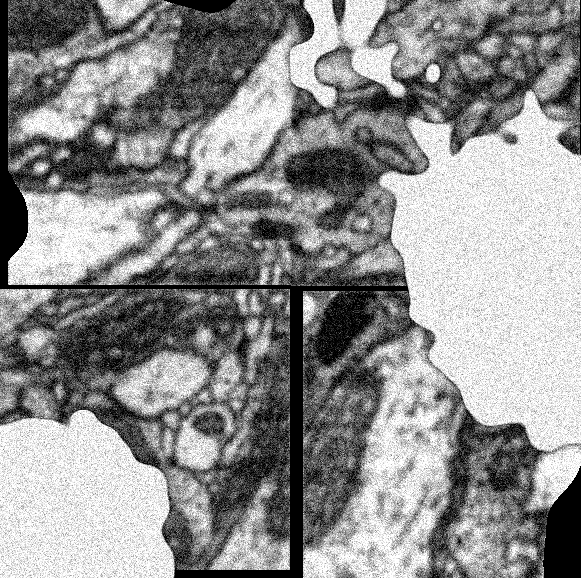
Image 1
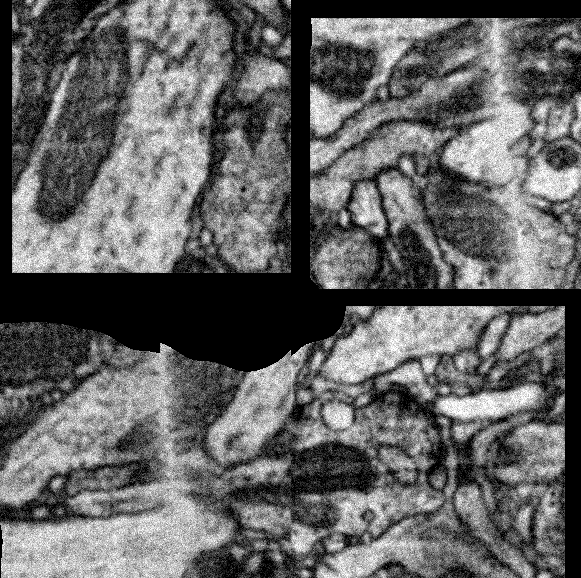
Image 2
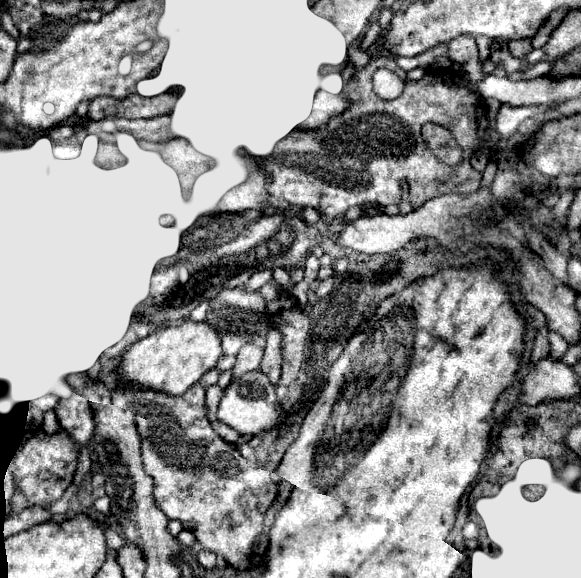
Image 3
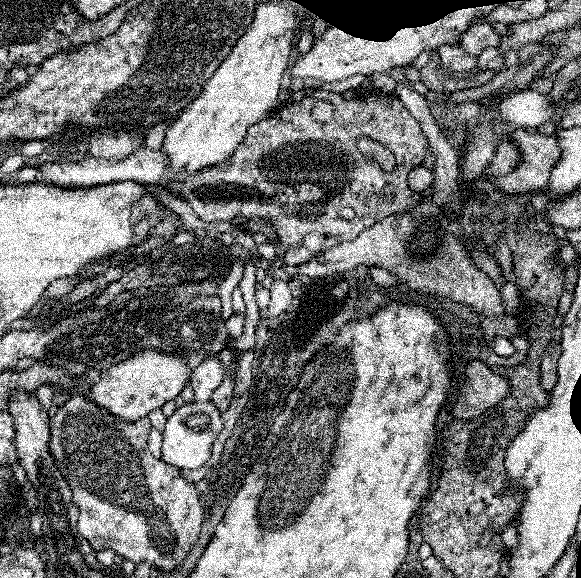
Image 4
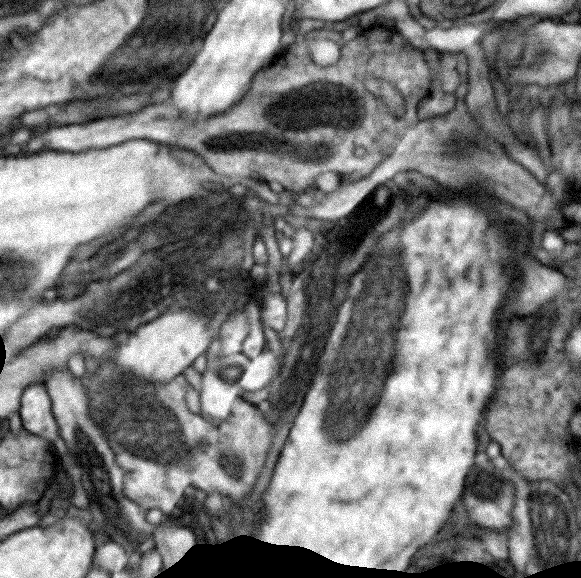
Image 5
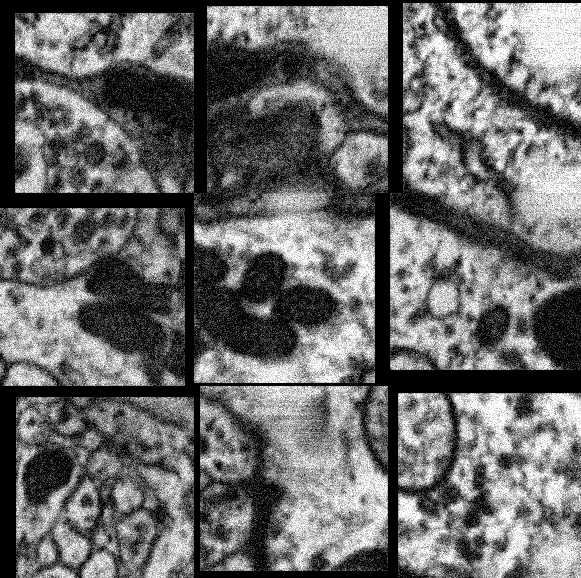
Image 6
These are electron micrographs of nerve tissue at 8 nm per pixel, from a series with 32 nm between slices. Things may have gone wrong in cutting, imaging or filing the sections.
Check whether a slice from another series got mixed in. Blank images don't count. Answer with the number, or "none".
6

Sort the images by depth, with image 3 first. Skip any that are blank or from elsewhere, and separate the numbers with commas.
3, 2, 5, 4, 1

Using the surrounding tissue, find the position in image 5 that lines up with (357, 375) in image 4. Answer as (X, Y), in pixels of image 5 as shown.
(408, 282)

